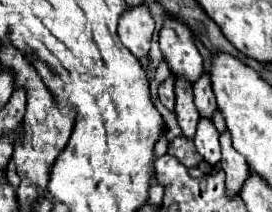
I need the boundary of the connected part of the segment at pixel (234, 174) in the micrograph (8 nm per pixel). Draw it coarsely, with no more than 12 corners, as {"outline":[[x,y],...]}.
{"outline":[[221,134],[221,162],[227,192],[237,194],[249,174],[243,154]]}

